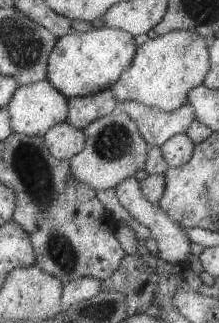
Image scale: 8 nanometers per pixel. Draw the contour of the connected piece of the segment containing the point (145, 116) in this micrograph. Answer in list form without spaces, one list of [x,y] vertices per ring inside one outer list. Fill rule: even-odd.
[[[134,100],[121,101],[117,109],[127,113],[134,121],[139,134],[150,148],[160,147],[173,135],[184,134],[195,118],[193,109],[187,101],[171,112],[163,112]]]

